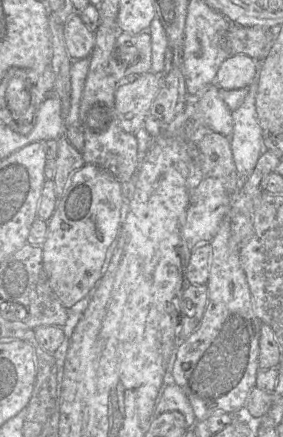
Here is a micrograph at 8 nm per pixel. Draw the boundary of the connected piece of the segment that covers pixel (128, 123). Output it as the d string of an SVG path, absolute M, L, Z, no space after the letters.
M151 71L129 84L119 84L115 91L115 111L123 131L135 134L144 126L152 104L162 88L163 75Z

